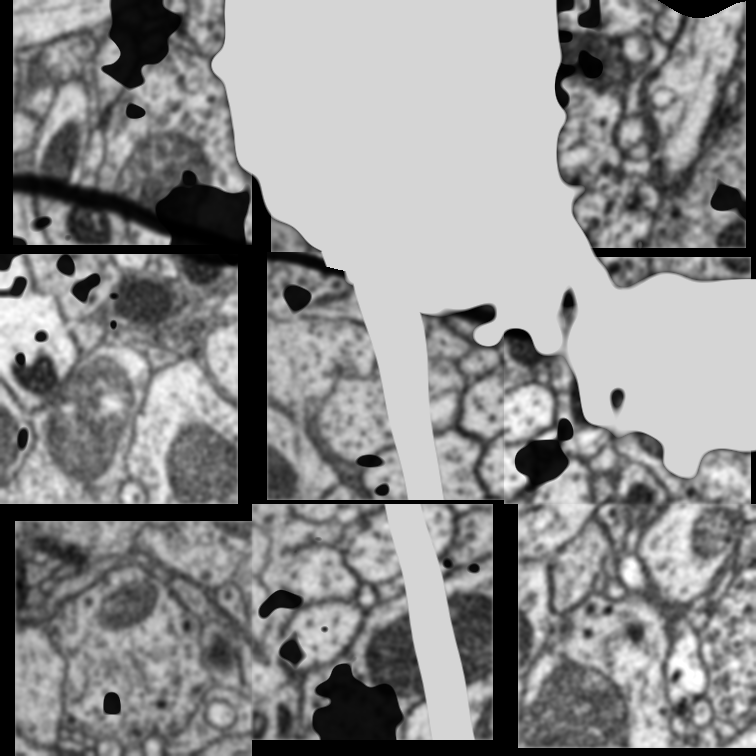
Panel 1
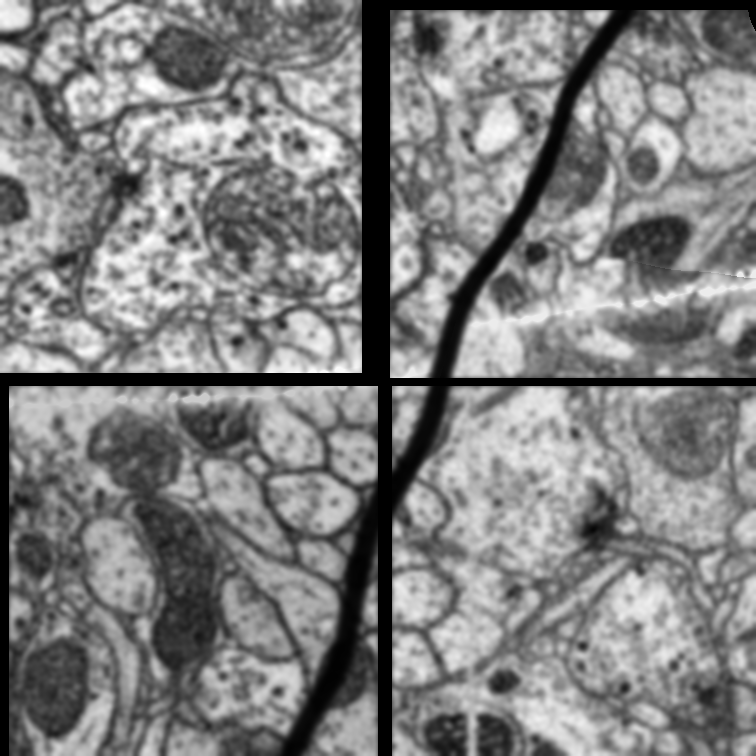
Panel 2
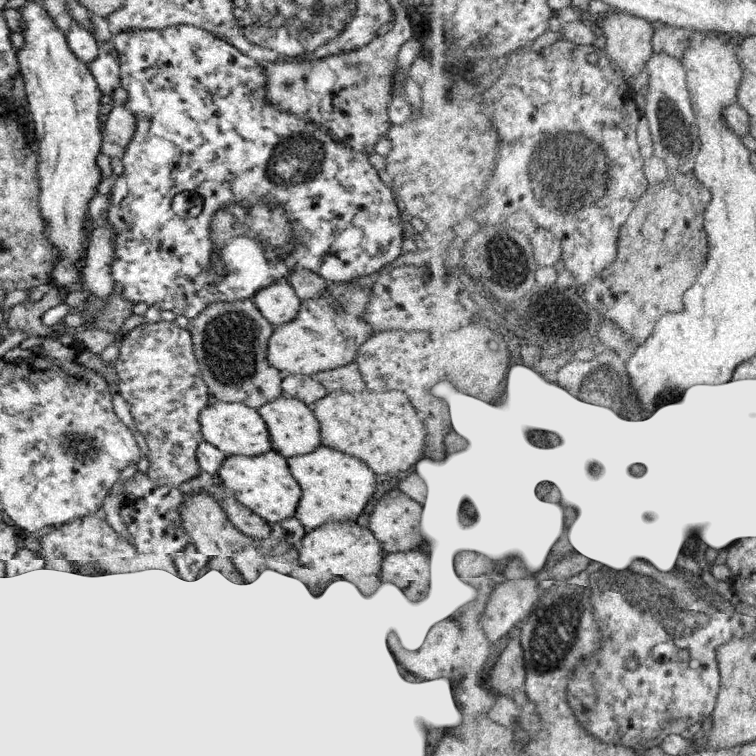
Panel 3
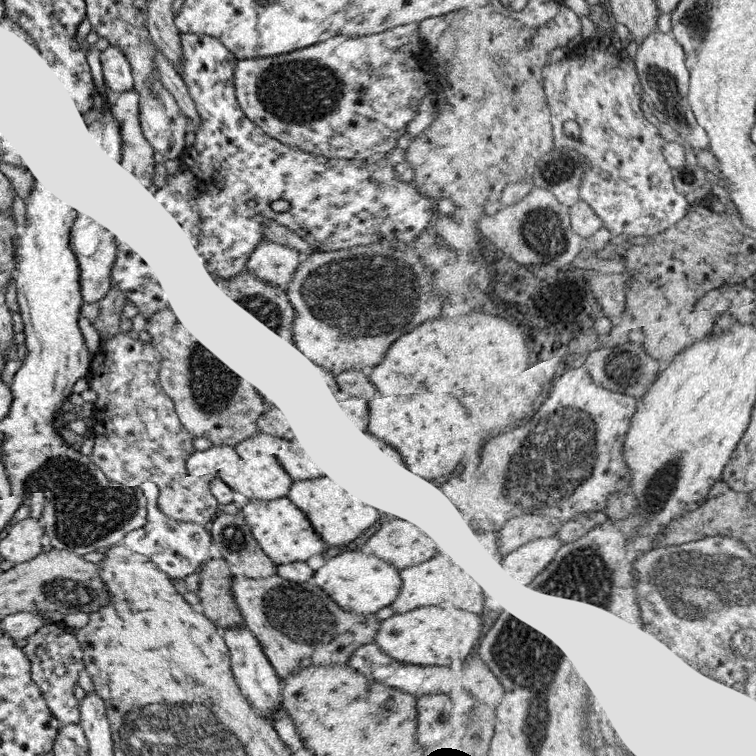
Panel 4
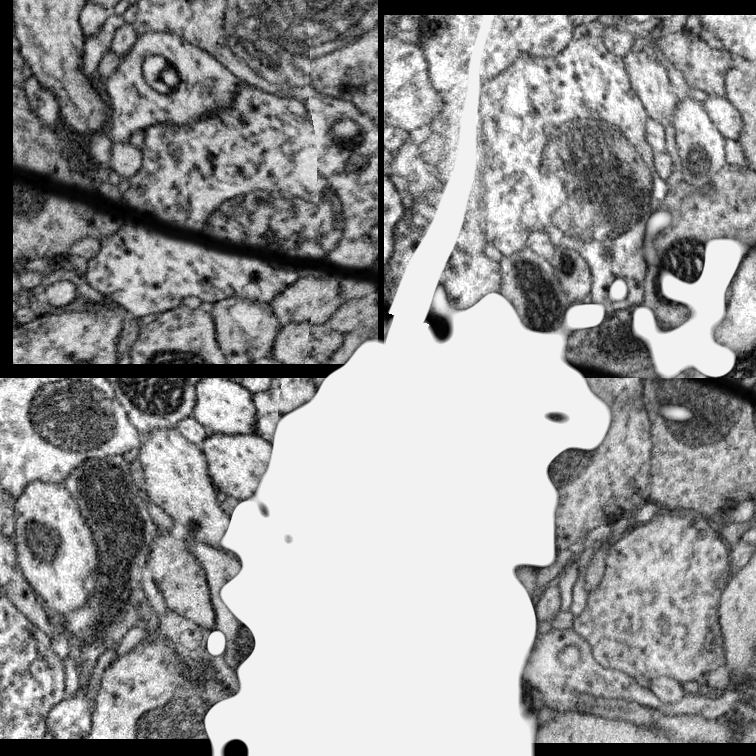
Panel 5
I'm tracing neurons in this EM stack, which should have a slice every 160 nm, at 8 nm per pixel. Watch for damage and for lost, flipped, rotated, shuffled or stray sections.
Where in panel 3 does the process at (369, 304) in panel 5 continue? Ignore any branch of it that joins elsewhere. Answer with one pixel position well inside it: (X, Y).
(347, 379)

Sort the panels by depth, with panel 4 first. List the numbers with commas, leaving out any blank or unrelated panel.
4, 3, 1, 5, 2

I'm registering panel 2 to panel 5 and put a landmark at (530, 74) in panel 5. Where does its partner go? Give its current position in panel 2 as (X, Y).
(529, 95)

